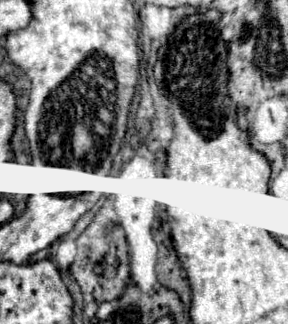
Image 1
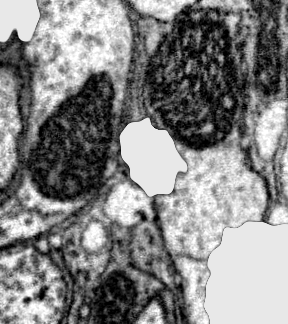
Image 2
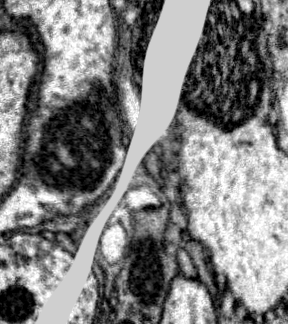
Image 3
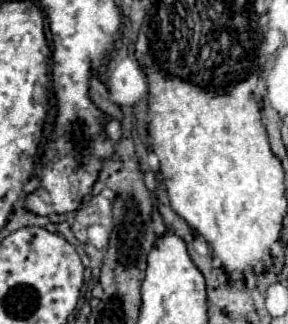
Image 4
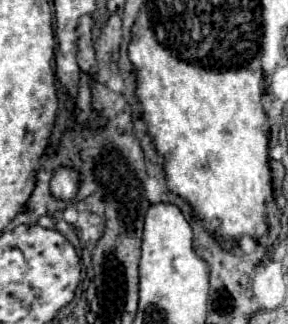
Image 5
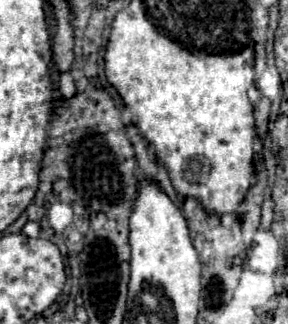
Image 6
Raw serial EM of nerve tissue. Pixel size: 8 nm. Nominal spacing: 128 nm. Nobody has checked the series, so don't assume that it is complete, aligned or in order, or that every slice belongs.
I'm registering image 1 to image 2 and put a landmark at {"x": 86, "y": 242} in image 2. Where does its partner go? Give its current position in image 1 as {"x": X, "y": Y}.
{"x": 97, "y": 242}

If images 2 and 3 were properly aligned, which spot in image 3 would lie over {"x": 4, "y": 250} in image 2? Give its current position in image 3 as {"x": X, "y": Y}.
{"x": 8, "y": 249}

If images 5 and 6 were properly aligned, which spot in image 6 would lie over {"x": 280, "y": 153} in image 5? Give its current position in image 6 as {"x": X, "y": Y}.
{"x": 271, "y": 157}

